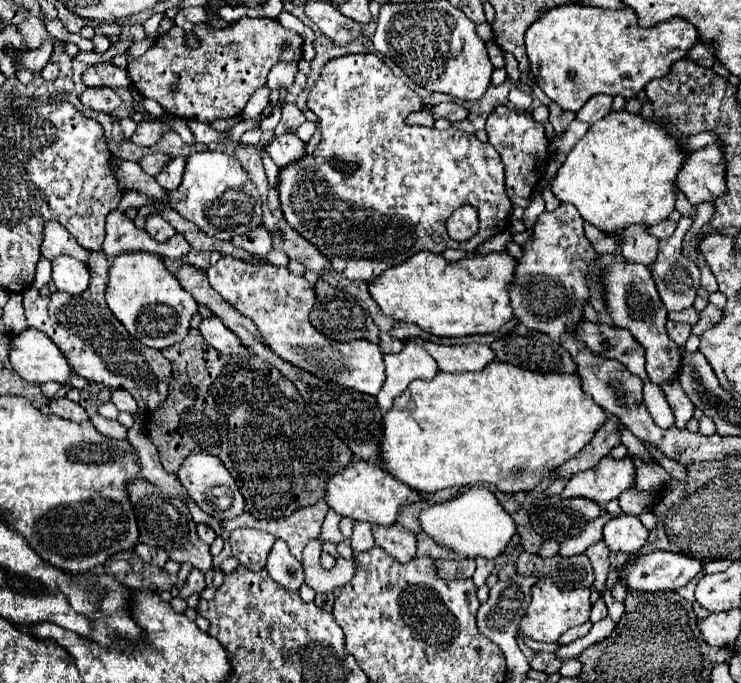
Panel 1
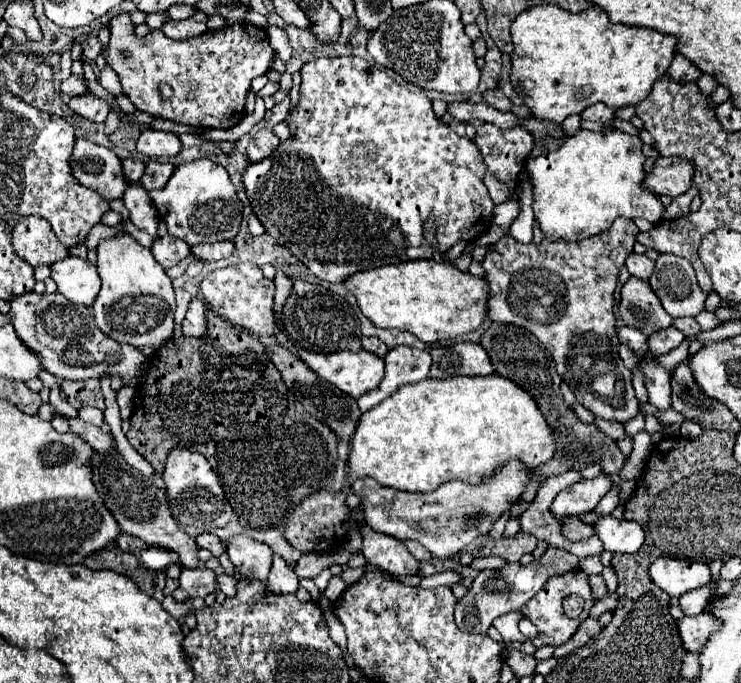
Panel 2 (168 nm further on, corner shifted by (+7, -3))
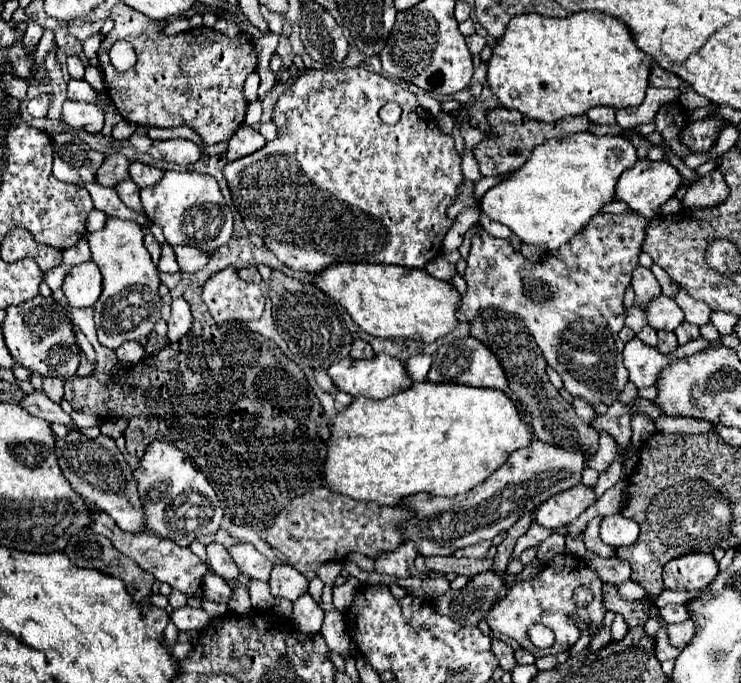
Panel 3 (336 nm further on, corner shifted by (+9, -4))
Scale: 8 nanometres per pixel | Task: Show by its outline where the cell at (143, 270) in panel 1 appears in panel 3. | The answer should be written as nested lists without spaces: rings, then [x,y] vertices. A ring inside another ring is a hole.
[[[109,218],[103,230],[87,234],[87,242],[89,242],[89,248],[91,248],[91,258],[99,266],[101,276],[103,276],[103,292],[93,306],[95,308],[95,326],[97,326],[99,342],[103,346],[115,350],[127,340],[139,340],[139,338],[155,332],[155,324],[161,320],[161,308],[163,308],[163,300],[159,296],[159,284],[161,282],[159,282],[157,264],[151,260],[151,254],[143,246],[141,226],[137,222],[131,222],[131,220]]]

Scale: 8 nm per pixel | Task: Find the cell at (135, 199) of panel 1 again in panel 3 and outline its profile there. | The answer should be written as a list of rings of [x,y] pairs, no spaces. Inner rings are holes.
[[[89,184],[87,190],[89,190],[89,194],[91,194],[93,202],[95,202],[95,208],[101,210],[101,212],[105,212],[107,216],[132,220],[142,227],[151,225],[144,215],[135,214],[133,210],[125,208],[125,204],[119,200],[115,188],[103,188],[101,184]]]

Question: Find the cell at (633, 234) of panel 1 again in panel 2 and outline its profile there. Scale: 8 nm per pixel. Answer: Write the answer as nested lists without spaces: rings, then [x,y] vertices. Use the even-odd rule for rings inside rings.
[[[633,253],[627,259],[629,275],[637,277],[637,279],[643,279],[643,281],[649,281],[649,277],[653,275],[653,267],[655,267],[655,263],[649,257],[643,257],[643,255],[637,255],[637,253]]]

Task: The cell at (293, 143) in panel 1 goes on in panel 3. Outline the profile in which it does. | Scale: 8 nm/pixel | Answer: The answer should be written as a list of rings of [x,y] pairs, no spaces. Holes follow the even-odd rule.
[[[243,124],[229,140],[229,146],[227,146],[227,160],[233,162],[233,160],[239,160],[239,158],[245,158],[253,152],[257,152],[259,148],[263,148],[267,144],[267,140],[251,126]]]

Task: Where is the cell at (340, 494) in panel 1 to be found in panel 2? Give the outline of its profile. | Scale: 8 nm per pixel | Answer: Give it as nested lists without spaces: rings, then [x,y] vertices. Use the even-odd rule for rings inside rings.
[[[505,463],[505,467],[497,467],[493,479],[485,479],[485,483],[469,485],[465,481],[449,481],[437,487],[431,493],[407,493],[379,485],[373,479],[367,479],[359,489],[361,507],[367,519],[367,525],[373,531],[391,535],[399,541],[415,539],[423,547],[427,547],[433,557],[449,559],[461,553],[477,535],[485,535],[491,531],[493,523],[511,511],[515,503],[521,501],[527,485],[535,481],[539,487],[547,477],[535,475],[533,469],[525,469],[523,463]]]

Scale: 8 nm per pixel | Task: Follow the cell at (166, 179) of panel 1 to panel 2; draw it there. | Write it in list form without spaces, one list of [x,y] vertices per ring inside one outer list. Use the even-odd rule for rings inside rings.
[[[149,161],[145,165],[145,173],[141,177],[141,185],[151,191],[151,189],[163,189],[165,183],[169,181],[169,177],[173,175],[175,167],[171,163],[157,163],[157,161]]]

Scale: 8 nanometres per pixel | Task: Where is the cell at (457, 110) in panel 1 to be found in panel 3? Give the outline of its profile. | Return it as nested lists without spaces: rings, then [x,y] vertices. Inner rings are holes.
[[[493,108],[487,112],[487,122],[491,126],[489,138],[484,140],[475,148],[475,156],[479,160],[479,168],[483,170],[483,176],[497,176],[505,172],[513,172],[523,166],[523,162],[529,160],[531,152],[535,146],[547,142],[549,138],[559,138],[565,134],[575,134],[575,132],[587,132],[589,120],[587,116],[567,116],[563,120],[557,120],[553,124],[545,124],[539,120],[531,120],[523,116],[517,110],[509,108]]]

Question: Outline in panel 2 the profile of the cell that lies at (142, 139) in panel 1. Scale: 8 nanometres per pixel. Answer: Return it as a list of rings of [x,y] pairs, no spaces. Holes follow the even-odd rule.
[[[145,129],[137,141],[137,151],[147,157],[173,157],[181,151],[181,139],[175,133]]]

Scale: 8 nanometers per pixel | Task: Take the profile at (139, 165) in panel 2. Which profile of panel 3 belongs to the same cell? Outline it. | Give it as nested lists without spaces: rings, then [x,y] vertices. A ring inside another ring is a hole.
[[[109,154],[105,158],[105,162],[103,162],[103,166],[99,168],[97,182],[101,186],[115,188],[119,182],[129,178],[129,166],[131,166],[131,160],[127,156],[123,156],[123,154]]]

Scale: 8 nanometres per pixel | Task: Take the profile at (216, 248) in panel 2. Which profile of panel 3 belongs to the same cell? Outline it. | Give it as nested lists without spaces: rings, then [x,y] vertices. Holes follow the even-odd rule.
[[[175,246],[175,256],[183,272],[197,272],[209,262],[209,254],[191,246]]]

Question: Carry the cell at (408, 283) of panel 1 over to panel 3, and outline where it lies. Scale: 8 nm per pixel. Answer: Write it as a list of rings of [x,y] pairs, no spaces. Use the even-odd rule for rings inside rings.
[[[335,264],[329,272],[315,276],[319,288],[333,300],[339,300],[355,320],[371,336],[407,338],[431,344],[453,332],[459,324],[457,308],[461,294],[453,282],[437,280],[427,270],[403,268],[391,264]]]

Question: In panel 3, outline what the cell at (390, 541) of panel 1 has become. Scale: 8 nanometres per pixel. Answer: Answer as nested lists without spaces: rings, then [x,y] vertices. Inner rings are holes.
[[[401,542],[395,550],[377,554],[377,558],[375,558],[375,572],[397,576],[397,578],[409,578],[409,576],[427,578],[425,572],[419,572],[415,568],[415,564],[413,564],[415,558],[417,558],[415,544]]]

